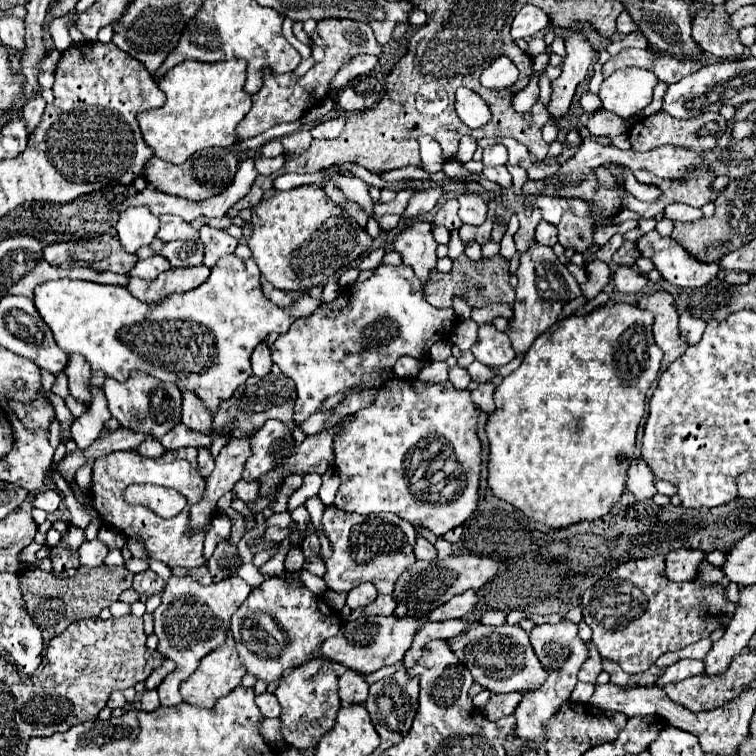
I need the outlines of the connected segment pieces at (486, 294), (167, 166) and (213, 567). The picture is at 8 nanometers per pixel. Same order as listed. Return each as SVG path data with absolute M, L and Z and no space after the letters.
M461 254L453 262L453 270L449 274L441 274L437 270L431 270L431 276L427 284L423 286L425 298L429 304L437 308L449 308L451 300L455 296L467 298L469 306L489 306L489 304L513 304L515 302L515 290L509 284L509 262L503 256L493 258L481 258L481 260L469 260L465 254Z
M207 148L203 152L193 154L183 164L171 164L171 162L163 162L159 158L151 158L145 176L147 176L147 182L157 190L197 202L197 200L207 200L207 198L223 192L231 184L231 180L235 178L237 164L239 162L237 162L237 158L231 150L227 150L227 148Z
M227 540L219 542L213 556L209 558L207 562L207 568L209 572L213 574L213 582L219 582L227 576L231 576L231 572L235 568L241 566L241 560L239 560L239 552L235 546L231 546Z

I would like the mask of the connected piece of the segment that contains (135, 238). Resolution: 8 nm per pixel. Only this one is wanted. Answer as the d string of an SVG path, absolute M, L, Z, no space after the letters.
M145 206L127 208L117 220L115 228L121 248L129 254L135 254L139 248L149 246L149 242L155 238L159 228L159 218L147 212Z

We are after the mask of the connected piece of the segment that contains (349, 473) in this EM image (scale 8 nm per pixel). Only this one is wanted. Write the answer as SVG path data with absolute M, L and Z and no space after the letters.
M393 378L389 382L385 382L379 388L379 394L373 402L371 408L359 410L355 414L355 418L351 420L349 426L345 426L345 430L335 438L335 468L341 476L341 486L337 490L335 496L335 506L343 512L357 512L357 514L379 514L379 512L393 512L403 520L409 520L413 526L425 526L429 530L433 530L435 536L443 536L445 532L453 530L455 526L463 524L477 508L477 500L479 500L479 474L481 474L481 440L477 436L477 418L479 418L479 410L477 406L469 400L469 390L457 390L451 382L445 384L427 384L421 380L403 380L403 378Z

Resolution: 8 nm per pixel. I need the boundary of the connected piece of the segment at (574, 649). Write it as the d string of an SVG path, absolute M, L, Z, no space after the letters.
M561 620L559 624L535 626L531 630L531 646L543 668L547 668L547 680L539 688L523 692L523 700L513 714L517 720L517 736L527 744L527 748L539 748L539 744L543 744L543 736L547 736L547 720L555 716L555 712L559 712L559 708L571 698L571 692L577 684L577 672L589 652L577 634L577 624L569 620Z

